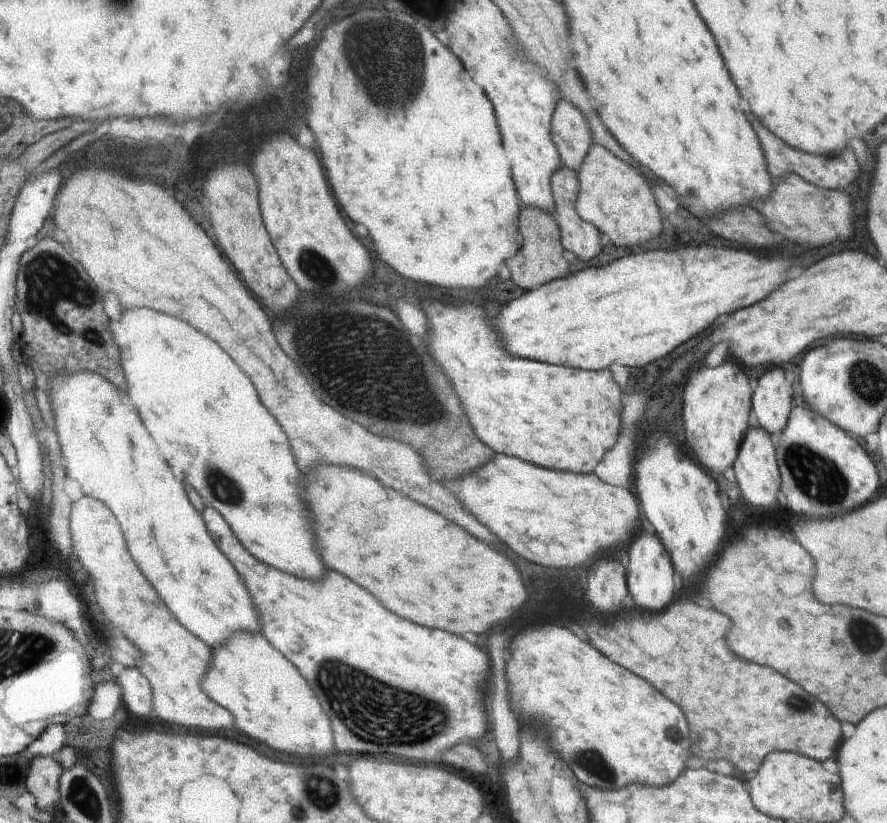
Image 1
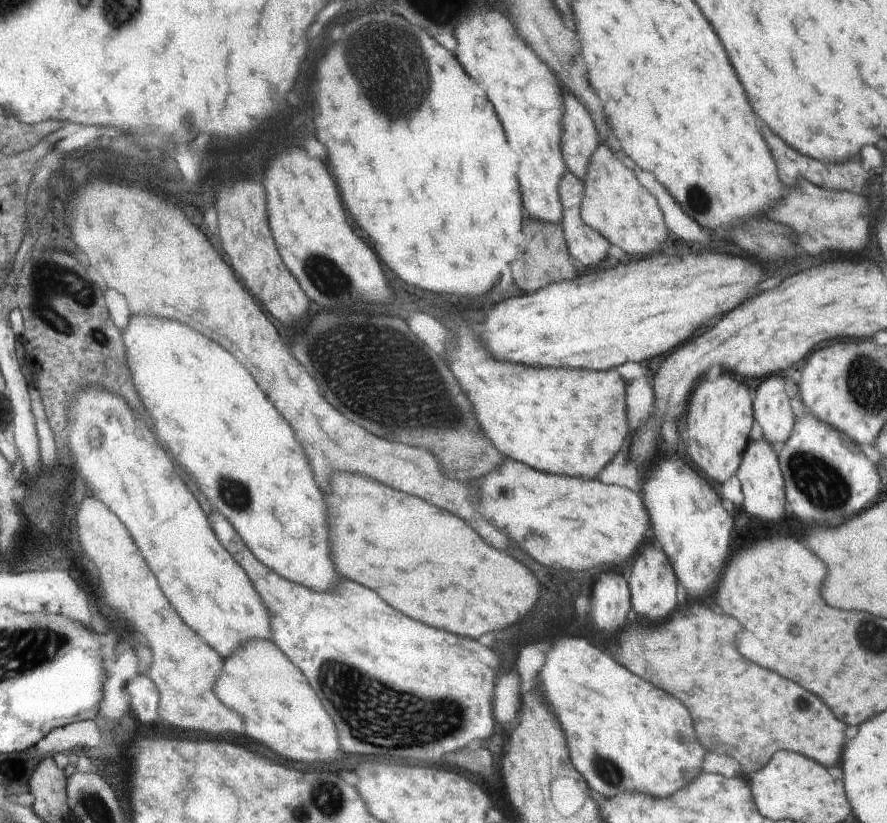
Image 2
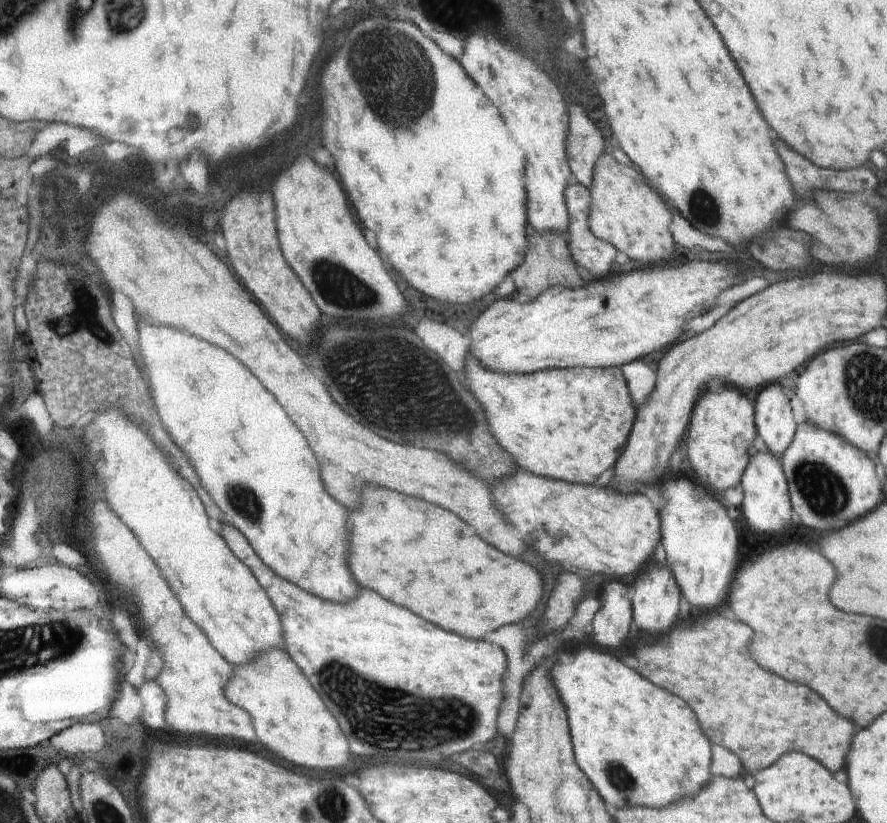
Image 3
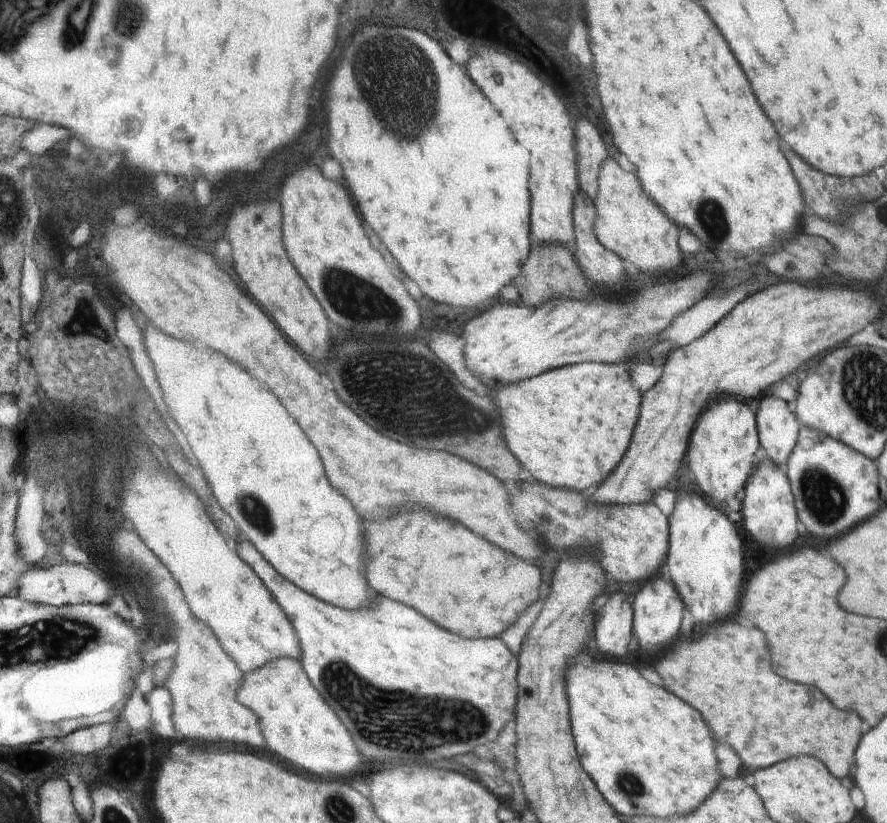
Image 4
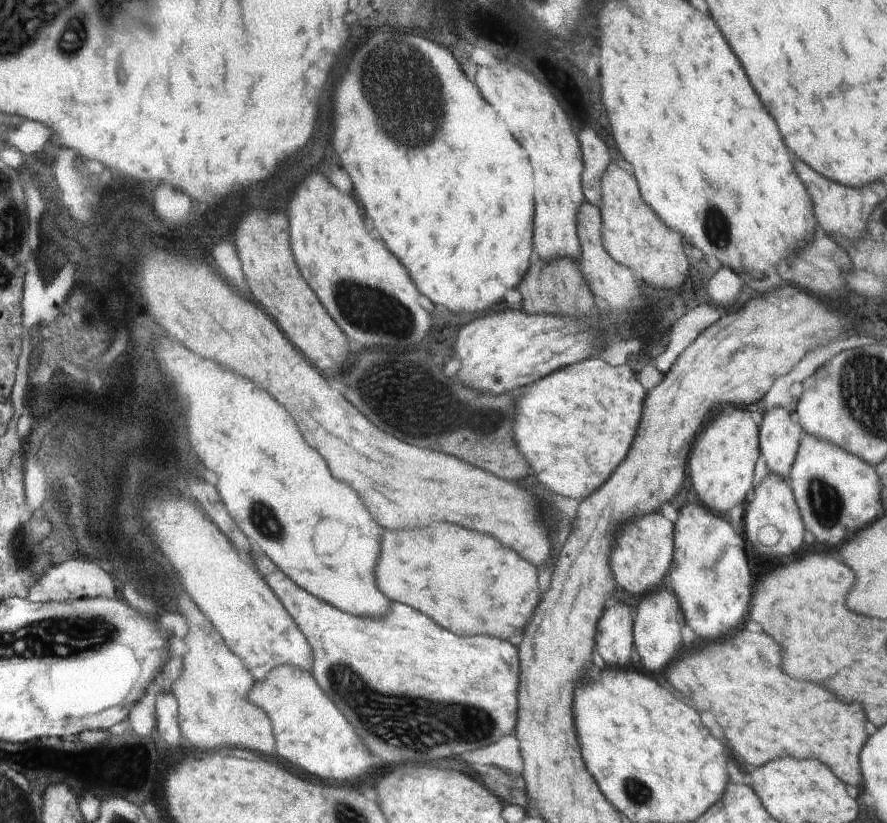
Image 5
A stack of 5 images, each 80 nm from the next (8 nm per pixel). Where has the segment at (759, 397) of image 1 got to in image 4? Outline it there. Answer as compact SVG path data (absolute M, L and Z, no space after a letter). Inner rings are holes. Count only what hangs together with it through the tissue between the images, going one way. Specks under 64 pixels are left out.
M768 392L758 403L760 405L758 414L760 446L764 448L770 461L777 465L786 464L799 440L798 430L801 428L796 422L796 416L788 410L783 398L768 395Z

